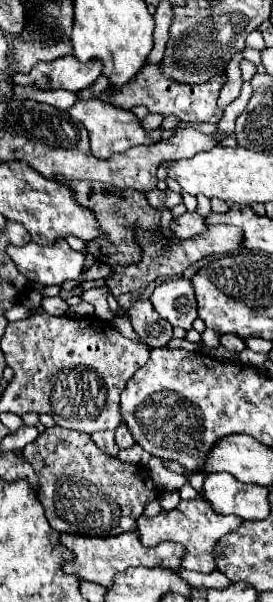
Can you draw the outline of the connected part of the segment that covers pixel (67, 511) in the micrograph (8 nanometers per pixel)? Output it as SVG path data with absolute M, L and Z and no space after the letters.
M55 425L45 429L35 443L27 445L23 457L39 477L37 497L45 509L49 525L59 533L111 537L135 531L137 517L143 513L145 505L157 497L145 465L127 463L99 451L87 433Z

